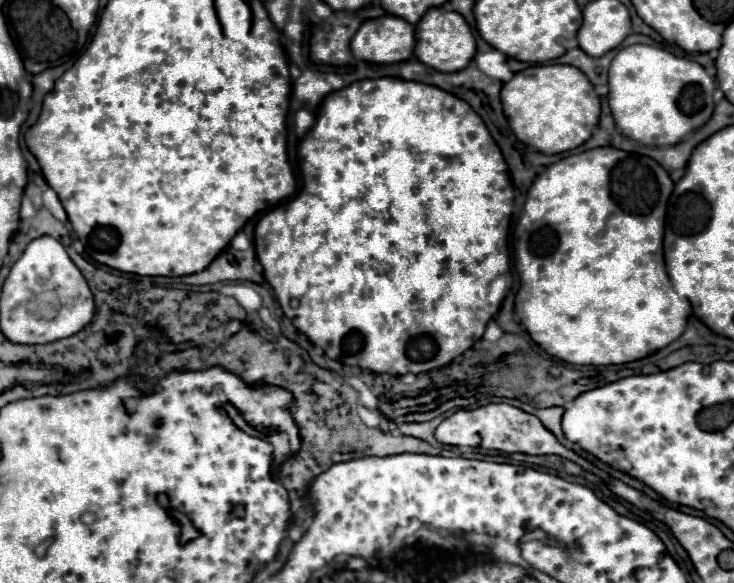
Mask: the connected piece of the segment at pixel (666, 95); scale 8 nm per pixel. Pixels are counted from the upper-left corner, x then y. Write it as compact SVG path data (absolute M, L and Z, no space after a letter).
M633 44L621 48L611 62L609 68L609 106L619 130L645 146L671 146L677 144L687 132L693 128L703 126L713 114L713 90L715 80L705 74L703 66L691 62L687 58L679 58L667 50L647 46L647 44Z

